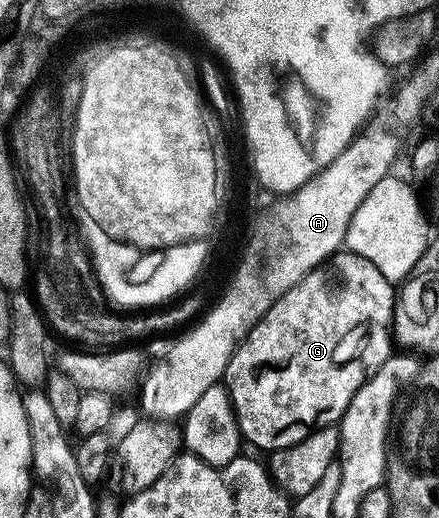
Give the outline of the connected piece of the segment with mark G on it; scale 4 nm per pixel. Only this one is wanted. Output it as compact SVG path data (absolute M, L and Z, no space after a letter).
M350 251L335 252L324 263L309 271L301 279L301 283L292 285L289 291L285 291L285 295L281 295L281 299L277 299L277 303L273 303L265 311L261 320L239 342L239 346L235 348L235 353L227 364L225 388L228 396L231 397L231 406L235 409L235 418L239 424L242 440L246 444L248 441L249 444L256 445L259 449L267 449L266 451L288 449L290 445L301 443L301 439L305 439L314 429L324 429L327 425L335 425L342 421L343 413L349 407L353 395L357 395L357 391L367 380L369 374L377 372L387 362L387 358L392 356L396 296L396 286L387 281L385 275L381 275L381 271L377 271L377 267L373 267L373 263L369 263L369 259Z

